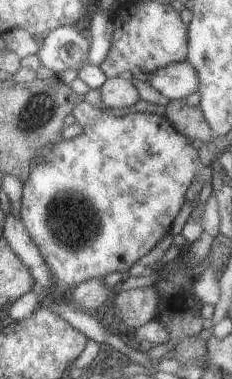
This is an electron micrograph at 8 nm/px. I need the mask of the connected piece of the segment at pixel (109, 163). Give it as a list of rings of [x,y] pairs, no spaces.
[[[85,101],[77,103],[70,115],[84,127],[82,133],[38,151],[22,185],[19,213],[28,236],[48,265],[52,279],[49,292],[63,297],[67,296],[68,288],[75,288],[86,279],[103,279],[113,271],[127,274],[133,263],[169,233],[192,181],[198,179],[204,185],[213,179],[210,165],[201,163],[190,141],[174,130],[163,115],[143,111],[115,117]]]

